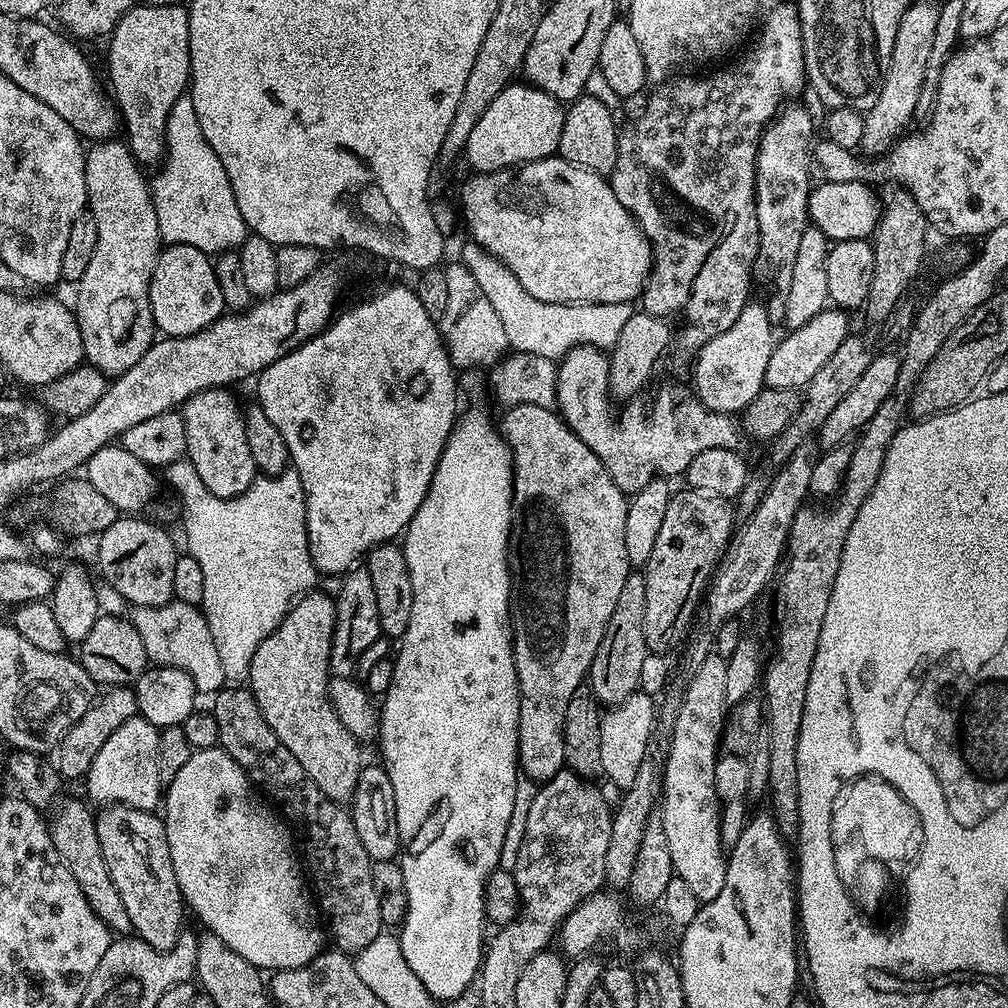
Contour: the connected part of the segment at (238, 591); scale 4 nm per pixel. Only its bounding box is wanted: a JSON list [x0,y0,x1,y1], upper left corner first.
[164,457,318,682]

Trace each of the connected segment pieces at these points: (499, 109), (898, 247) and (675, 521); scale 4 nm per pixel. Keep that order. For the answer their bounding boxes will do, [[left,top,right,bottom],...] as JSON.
[[463,82,565,173],[864,187,930,324],[642,491,734,654]]

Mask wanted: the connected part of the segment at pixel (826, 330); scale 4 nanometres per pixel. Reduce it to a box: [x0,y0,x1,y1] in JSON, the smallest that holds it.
[764,306,850,389]

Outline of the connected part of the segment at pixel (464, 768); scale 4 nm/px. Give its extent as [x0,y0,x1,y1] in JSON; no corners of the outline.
[378,408,520,1000]

